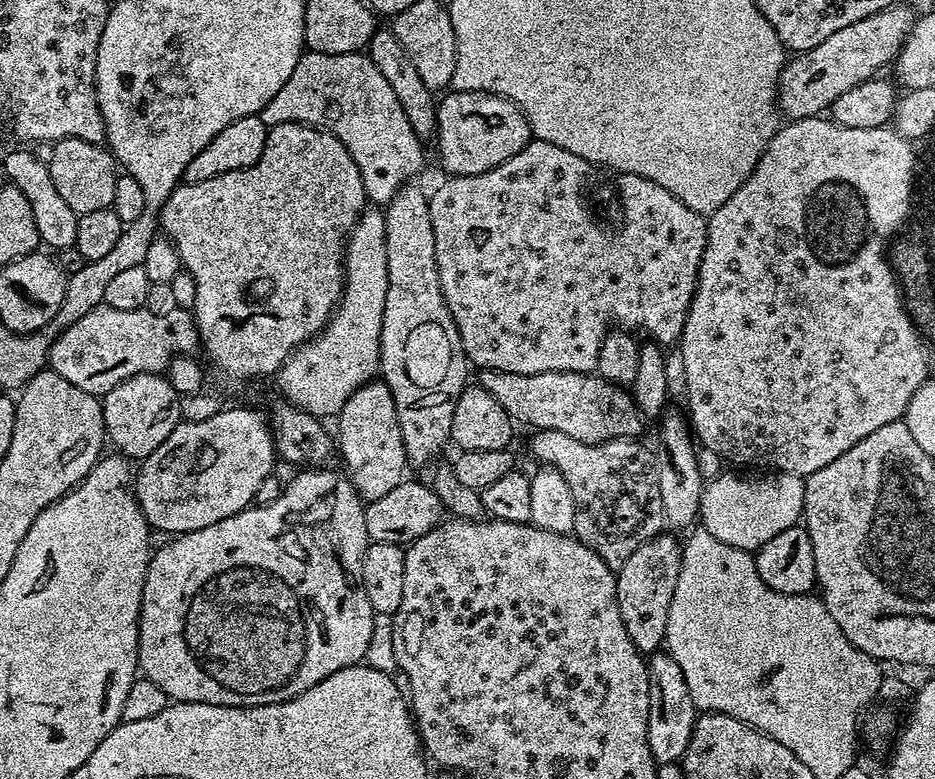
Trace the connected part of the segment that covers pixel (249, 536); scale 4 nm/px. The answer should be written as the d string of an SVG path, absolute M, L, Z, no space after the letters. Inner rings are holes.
M308 466L300 472L292 481L283 485L280 496L274 498L269 504L256 504L243 508L242 511L231 520L223 520L222 522L214 522L210 526L202 526L202 530L194 530L193 532L179 533L175 538L169 539L168 543L161 544L153 551L152 561L148 564L146 570L146 582L142 586L142 606L140 607L140 629L138 630L138 650L136 651L136 659L138 661L139 671L142 673L143 679L155 682L162 690L166 690L169 701L179 702L181 704L213 704L214 706L238 706L239 708L249 708L250 706L262 706L263 704L273 704L274 702L286 702L290 698L294 698L298 694L302 694L306 690L310 690L310 686L314 686L318 682L322 682L322 678L326 678L330 674L334 674L338 670L342 670L351 664L359 664L365 659L367 654L367 646L370 644L371 631L374 630L375 615L370 606L370 598L366 598L366 590L360 585L362 582L362 558L364 551L369 546L369 538L366 534L366 518L364 517L364 504L360 496L356 493L356 487L352 485L352 481L348 479L343 471L331 472L328 466Z

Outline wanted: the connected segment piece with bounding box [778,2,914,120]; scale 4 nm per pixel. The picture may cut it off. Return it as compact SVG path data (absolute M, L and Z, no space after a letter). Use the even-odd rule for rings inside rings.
M893 2L886 10L866 18L862 22L850 22L850 26L842 26L842 30L834 30L830 38L818 42L810 50L793 55L780 71L778 85L778 108L788 120L801 120L827 113L831 109L834 98L846 94L846 90L854 90L858 82L866 82L877 75L879 68L884 68L895 61L900 49L904 47L904 40L914 23L914 15L906 5Z

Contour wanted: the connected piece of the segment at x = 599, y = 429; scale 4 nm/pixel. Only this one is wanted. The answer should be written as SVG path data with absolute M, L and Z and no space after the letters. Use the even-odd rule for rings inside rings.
M484 370L479 373L479 387L486 389L494 398L498 398L502 410L517 425L529 424L529 429L562 430L578 442L601 444L607 440L623 440L637 435L642 417L636 401L627 387L610 382L604 376L590 372L543 372L542 374L510 374Z

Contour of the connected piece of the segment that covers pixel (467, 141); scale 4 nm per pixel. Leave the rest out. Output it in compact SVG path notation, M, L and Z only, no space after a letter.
M449 91L447 95L436 110L434 140L440 143L440 164L448 176L473 176L494 170L528 145L528 123L512 100L489 92Z

